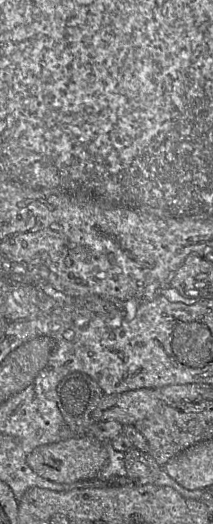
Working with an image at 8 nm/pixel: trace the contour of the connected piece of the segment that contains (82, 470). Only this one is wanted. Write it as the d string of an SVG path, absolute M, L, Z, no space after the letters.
M94 436L73 437L56 443L41 445L27 456L27 464L38 475L57 483L72 483L98 477L107 465L109 454L105 441Z

